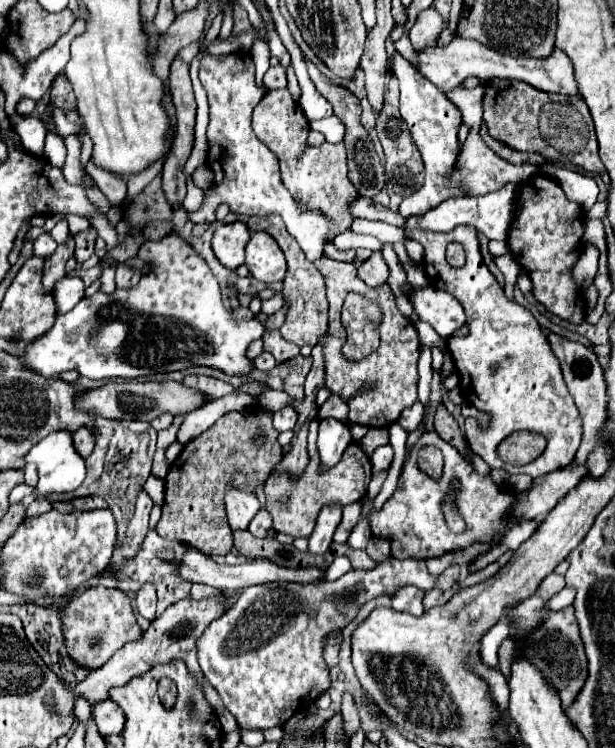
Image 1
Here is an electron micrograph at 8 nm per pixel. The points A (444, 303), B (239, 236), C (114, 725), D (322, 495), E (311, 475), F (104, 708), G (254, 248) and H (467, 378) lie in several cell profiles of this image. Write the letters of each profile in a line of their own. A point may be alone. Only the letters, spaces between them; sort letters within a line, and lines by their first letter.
A
B
C F
D E
G
H

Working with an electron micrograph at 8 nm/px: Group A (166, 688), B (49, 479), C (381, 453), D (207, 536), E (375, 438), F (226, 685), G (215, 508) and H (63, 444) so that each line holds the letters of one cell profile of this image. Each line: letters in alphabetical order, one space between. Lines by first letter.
A
B H
C
D G
E
F

